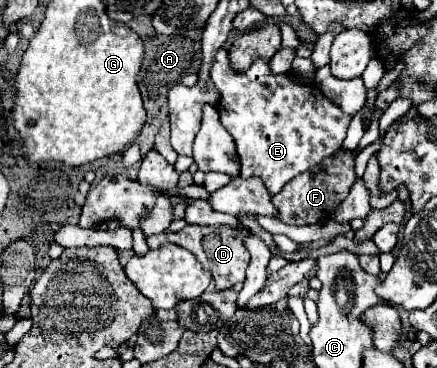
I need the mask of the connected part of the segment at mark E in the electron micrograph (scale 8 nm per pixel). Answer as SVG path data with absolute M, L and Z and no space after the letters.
M218 49L210 77L222 93L218 103L220 123L234 137L242 163L240 177L260 177L270 195L280 193L290 179L330 157L346 139L350 115L330 103L314 85L298 85L290 75L270 75L264 59L252 63L246 73L236 73L230 71L228 51Z

